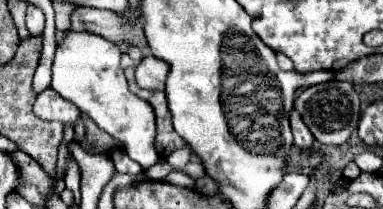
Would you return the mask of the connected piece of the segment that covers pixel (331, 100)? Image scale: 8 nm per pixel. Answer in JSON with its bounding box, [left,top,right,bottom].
[294,80,360,146]

